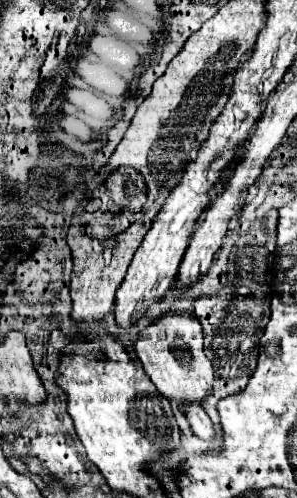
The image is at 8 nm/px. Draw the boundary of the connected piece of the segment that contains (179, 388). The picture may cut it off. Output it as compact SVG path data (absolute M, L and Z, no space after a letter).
M173 313L165 315L159 323L145 327L141 331L141 337L135 341L137 357L149 375L153 379L157 391L169 399L173 409L179 409L183 413L183 407L189 407L193 403L203 405L207 395L213 393L213 365L203 353L203 333L197 319L185 313Z

